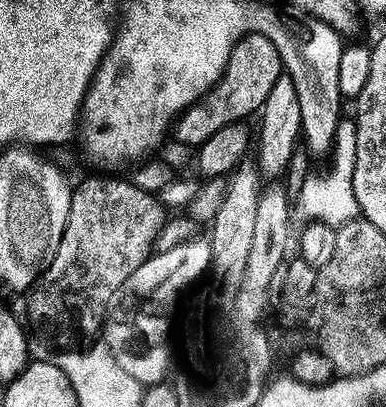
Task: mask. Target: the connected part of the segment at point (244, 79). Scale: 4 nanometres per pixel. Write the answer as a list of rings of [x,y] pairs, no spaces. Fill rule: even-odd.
[[[264,32],[240,35],[233,42],[232,49],[229,50],[227,61],[223,66],[223,73],[217,78],[212,89],[204,95],[203,100],[193,102],[176,119],[178,140],[186,142],[192,148],[199,147],[213,132],[224,128],[231,122],[228,110],[232,102],[234,119],[241,120],[248,110],[256,111],[264,104],[267,92],[279,80],[282,70],[281,59],[277,56],[275,44],[271,44],[271,40]],[[204,100],[205,102],[203,102]]]

